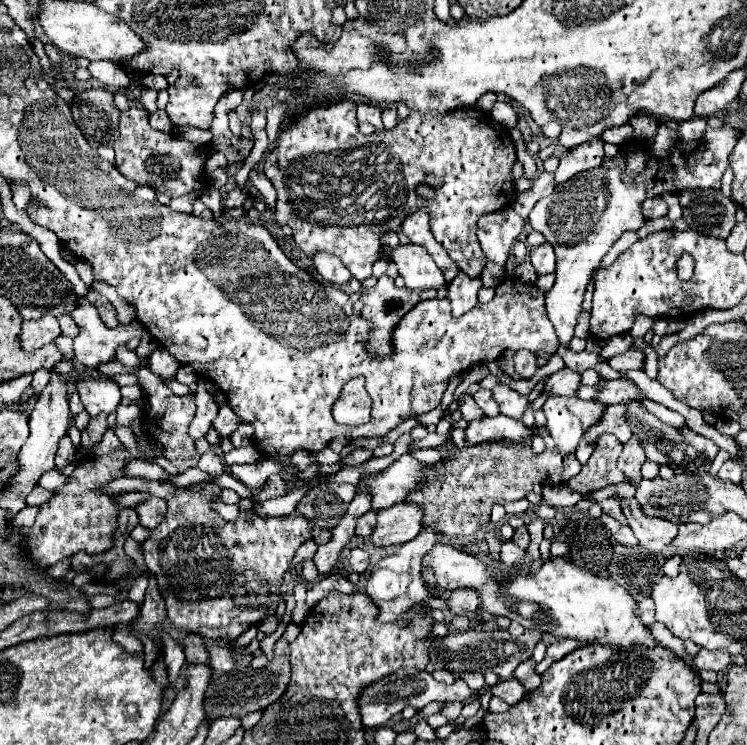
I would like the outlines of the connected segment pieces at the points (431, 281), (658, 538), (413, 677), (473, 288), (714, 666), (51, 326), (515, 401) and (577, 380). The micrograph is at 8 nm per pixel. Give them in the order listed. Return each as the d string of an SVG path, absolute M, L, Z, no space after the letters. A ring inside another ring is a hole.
M401 244L395 250L391 250L391 260L395 262L399 274L403 276L405 286L411 290L415 290L415 288L439 290L445 284L443 272L431 260L429 252L423 246L417 246L417 244L403 246Z
M621 500L621 504L623 504L623 512L627 516L627 524L631 526L633 534L639 540L639 544L643 548L647 548L649 552L659 554L679 534L677 524L661 520L661 518L645 516L641 512L637 500Z
M401 668L395 674L385 676L383 680L369 684L361 694L359 694L359 714L363 720L365 728L379 728L383 724L387 724L393 716L401 714L401 710L405 706L413 706L413 708L423 708L429 702L467 702L473 696L473 692L469 690L469 686L463 680L455 680L453 686L445 686L437 680L433 680L433 676L425 670L417 670L417 668Z
M459 272L455 276L455 280L449 284L449 294L447 294L455 318L467 314L477 304L477 292L481 286L483 284L479 278L471 278L465 272Z
M701 648L693 660L693 666L697 670L713 670L717 674L725 672L729 668L729 664L731 664L731 658L727 652L709 652L705 648Z
M43 316L37 320L23 322L23 334L21 334L21 346L25 352L35 352L43 348L45 344L55 342L59 336L59 324L53 316Z
M497 384L493 388L493 396L495 396L495 400L497 400L499 408L501 408L501 414L503 416L509 416L509 418L515 418L515 420L521 420L523 418L523 412L529 406L527 396L517 394L515 390L511 390L505 384Z
M563 368L545 380L545 394L551 392L555 396L575 396L575 392L579 390L579 384L581 384L581 374L575 370Z

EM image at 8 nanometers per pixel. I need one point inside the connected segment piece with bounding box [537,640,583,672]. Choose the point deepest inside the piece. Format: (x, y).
(557, 650)

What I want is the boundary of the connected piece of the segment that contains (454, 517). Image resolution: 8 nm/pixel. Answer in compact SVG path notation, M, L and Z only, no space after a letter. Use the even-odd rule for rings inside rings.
M545 428L533 430L533 436L537 434L541 434L547 444L547 450L541 456L533 454L529 446L503 446L497 442L467 446L459 452L451 450L445 460L423 468L423 486L411 492L405 504L419 504L419 508L425 512L423 526L435 524L435 528L447 536L461 538L485 530L495 504L525 498L525 494L533 490L535 482L543 486L559 486L561 482L579 474L581 464L575 454L561 454Z

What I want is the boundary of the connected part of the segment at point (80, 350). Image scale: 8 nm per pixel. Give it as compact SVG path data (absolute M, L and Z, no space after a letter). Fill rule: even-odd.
M79 298L71 318L79 326L79 338L75 338L75 358L87 368L97 368L101 362L109 362L121 342L137 334L147 334L139 322L113 330L107 328L87 298Z

